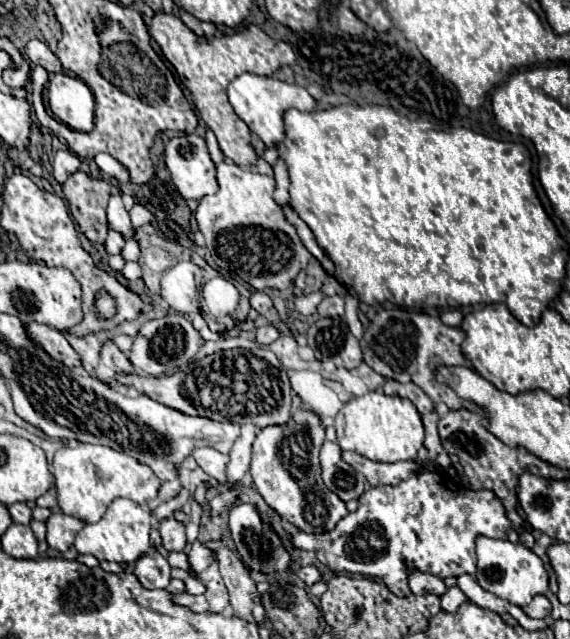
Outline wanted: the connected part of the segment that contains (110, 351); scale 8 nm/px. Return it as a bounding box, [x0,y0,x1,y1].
[101,342,135,374]

